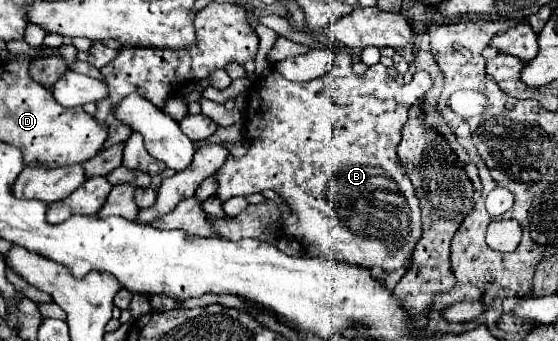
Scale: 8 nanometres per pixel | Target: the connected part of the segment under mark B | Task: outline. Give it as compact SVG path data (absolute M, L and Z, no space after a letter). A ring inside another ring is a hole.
M341 52L337 57L342 57L340 62L336 62L330 71L324 76L308 80L308 82L290 82L284 76L280 76L276 70L272 70L268 76L258 78L252 86L252 92L248 94L248 108L246 108L246 130L250 136L250 148L246 152L246 156L242 158L234 158L230 156L226 160L226 166L222 166L214 176L218 180L218 190L216 190L216 198L220 202L234 198L234 196L250 196L262 190L274 190L276 194L280 194L284 198L284 202L290 206L292 214L296 216L294 224L288 224L288 228L284 228L286 236L292 236L300 242L300 246L308 252L320 252L326 258L334 258L334 260L342 260L342 262L350 262L350 264L358 264L364 268L372 268L372 270L382 270L382 272L392 272L392 270L408 270L412 264L412 252L416 242L422 236L422 222L420 222L420 206L418 206L418 198L414 194L414 188L410 184L408 174L400 168L400 160L396 156L396 146L400 142L400 130L404 126L404 122L408 120L408 110L412 104L416 104L430 88L432 88L432 78L428 76L428 72L424 70L416 70L410 82L398 82L396 78L392 78L388 74L388 68L382 64L370 66L368 72L364 76L356 76L352 72L352 58L348 52Z

